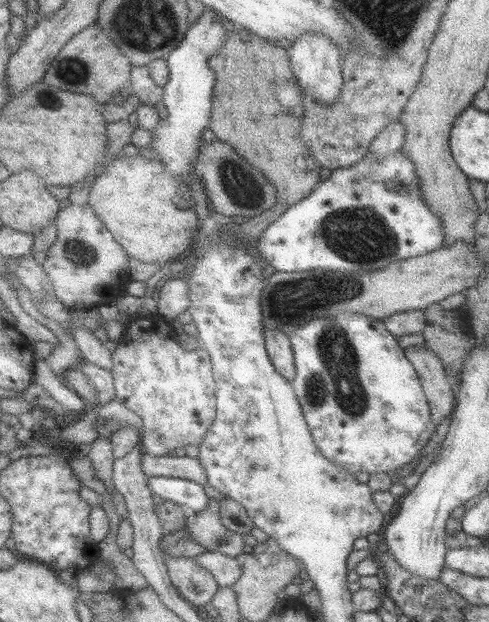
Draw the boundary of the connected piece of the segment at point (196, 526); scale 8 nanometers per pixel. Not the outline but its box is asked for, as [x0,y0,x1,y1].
[186,499,249,556]

